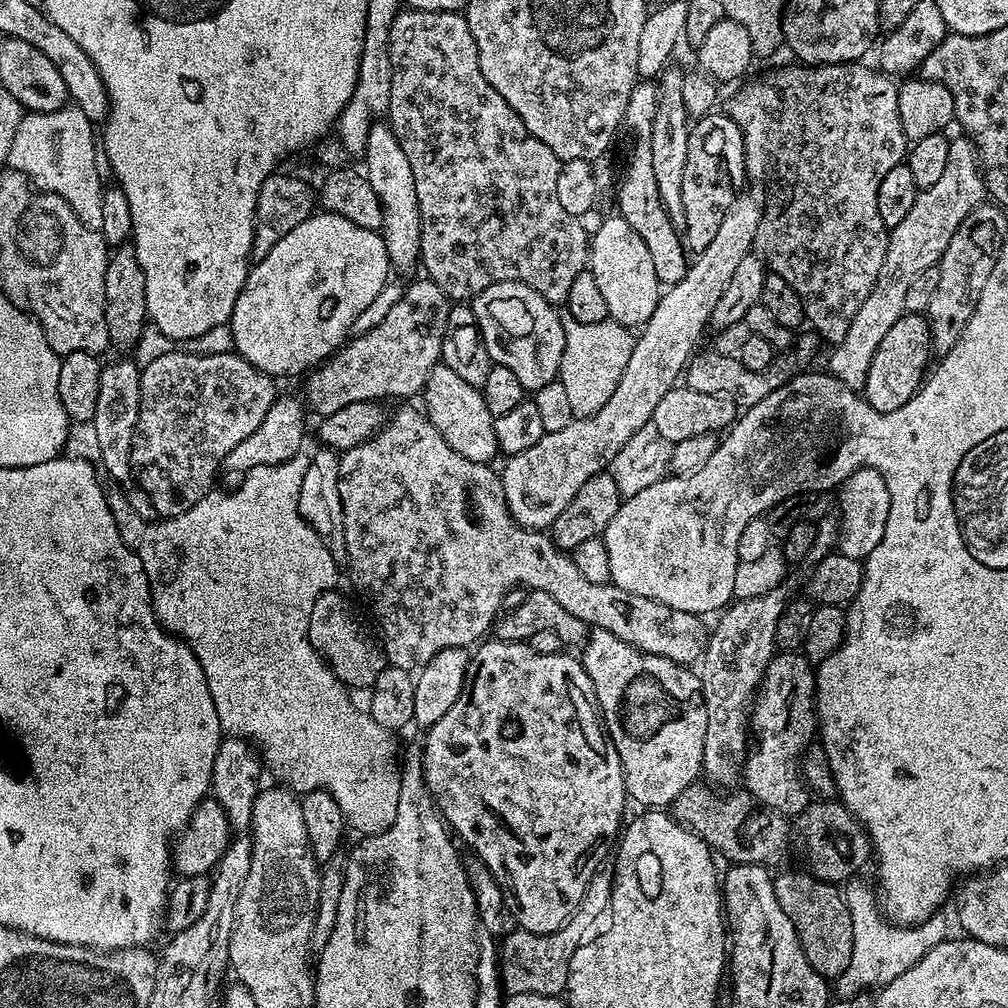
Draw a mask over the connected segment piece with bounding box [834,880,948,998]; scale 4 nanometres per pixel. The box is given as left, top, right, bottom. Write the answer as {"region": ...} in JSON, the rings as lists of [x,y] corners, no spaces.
{"region":[[[852,880],[845,885],[844,893],[854,926],[854,952],[850,966],[836,978],[834,992],[837,997],[858,996],[869,991],[870,986],[884,987],[920,961],[934,946],[947,939],[946,922],[938,914],[918,925],[897,925],[883,916],[873,887],[871,889],[866,884],[858,883],[858,880]]]}

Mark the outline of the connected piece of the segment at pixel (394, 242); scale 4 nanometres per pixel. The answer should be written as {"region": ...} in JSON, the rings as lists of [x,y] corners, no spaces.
{"region":[[[377,122],[373,124],[368,139],[368,145],[365,148],[365,155],[368,156],[368,168],[366,175],[368,181],[378,194],[378,198],[384,204],[384,227],[382,235],[384,245],[388,250],[388,261],[393,269],[400,272],[408,272],[412,267],[420,264],[420,203],[418,194],[414,190],[414,170],[410,170],[410,158],[406,158],[406,150],[396,132],[387,123]]]}

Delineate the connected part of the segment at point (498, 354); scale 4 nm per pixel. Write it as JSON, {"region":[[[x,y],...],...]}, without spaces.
{"region":[[[517,280],[498,282],[479,292],[471,301],[471,306],[493,364],[501,364],[510,369],[518,377],[518,382],[522,382],[525,390],[535,394],[540,388],[559,377],[566,346],[564,327],[560,321],[560,312],[553,305],[548,304],[546,298],[542,298],[542,294],[538,294],[533,288]]]}

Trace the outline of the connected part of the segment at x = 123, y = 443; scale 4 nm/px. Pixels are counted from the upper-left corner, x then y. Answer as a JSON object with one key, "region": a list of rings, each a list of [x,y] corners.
{"region":[[[130,358],[106,364],[100,371],[97,405],[91,419],[98,436],[99,461],[103,462],[113,481],[123,484],[132,476],[131,446],[140,406],[141,371],[141,367]]]}

